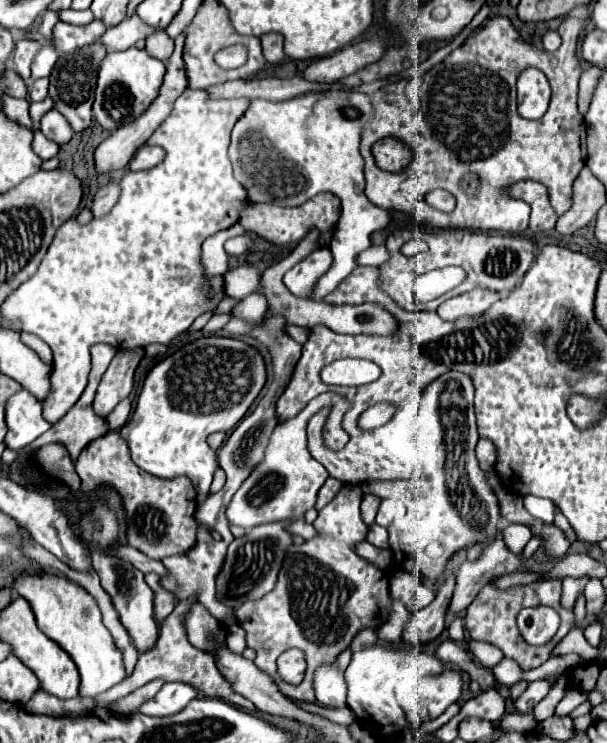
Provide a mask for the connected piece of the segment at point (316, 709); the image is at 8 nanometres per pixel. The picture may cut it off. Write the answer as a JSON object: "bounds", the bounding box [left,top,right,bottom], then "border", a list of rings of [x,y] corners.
{"bounds":[299,703,355,727],"border":[[[301,703],[299,709],[307,711],[307,713],[313,713],[313,715],[321,715],[321,717],[325,717],[325,719],[337,723],[337,725],[345,725],[345,727],[355,721],[355,715],[351,715],[351,711],[347,707],[343,707],[343,709],[329,709],[329,707],[317,705],[317,703]]]}

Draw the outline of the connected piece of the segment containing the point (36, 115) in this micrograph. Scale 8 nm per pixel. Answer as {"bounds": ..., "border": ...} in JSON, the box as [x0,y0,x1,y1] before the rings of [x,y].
{"bounds":[29,97,53,127],"border":[[[47,97],[45,101],[39,101],[39,103],[31,103],[29,111],[31,111],[31,117],[35,119],[35,127],[39,127],[39,119],[45,115],[45,111],[49,111],[53,107],[53,101]]]}

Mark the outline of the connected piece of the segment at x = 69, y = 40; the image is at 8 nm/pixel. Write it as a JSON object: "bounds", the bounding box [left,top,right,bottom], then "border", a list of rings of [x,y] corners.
{"bounds":[53,21,107,53],"border":[[[57,21],[57,25],[53,27],[53,39],[55,39],[55,47],[61,53],[71,53],[75,49],[81,49],[83,45],[93,43],[107,27],[101,21],[91,21],[89,25],[71,25],[71,23],[63,23]]]}

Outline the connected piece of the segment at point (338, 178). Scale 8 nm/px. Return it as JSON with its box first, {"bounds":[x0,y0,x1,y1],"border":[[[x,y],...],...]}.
{"bounds":[229,91,389,301],"border":[[[329,91],[307,93],[287,101],[253,99],[245,115],[233,127],[229,157],[233,163],[235,179],[243,183],[251,203],[301,205],[309,197],[315,197],[323,191],[331,191],[341,199],[343,215],[339,217],[339,237],[333,237],[329,245],[331,251],[321,247],[283,275],[285,287],[297,297],[309,295],[311,287],[315,287],[309,299],[325,301],[325,297],[331,295],[359,267],[357,257],[367,247],[371,247],[371,233],[387,227],[389,223],[389,211],[375,207],[365,197],[359,137],[363,125],[369,119],[369,95]]]}

